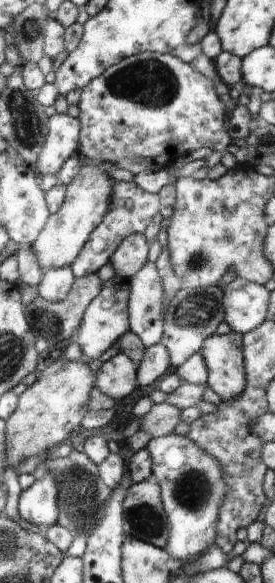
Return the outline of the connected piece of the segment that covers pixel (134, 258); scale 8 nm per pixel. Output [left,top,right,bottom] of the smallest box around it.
[110,234,150,278]

